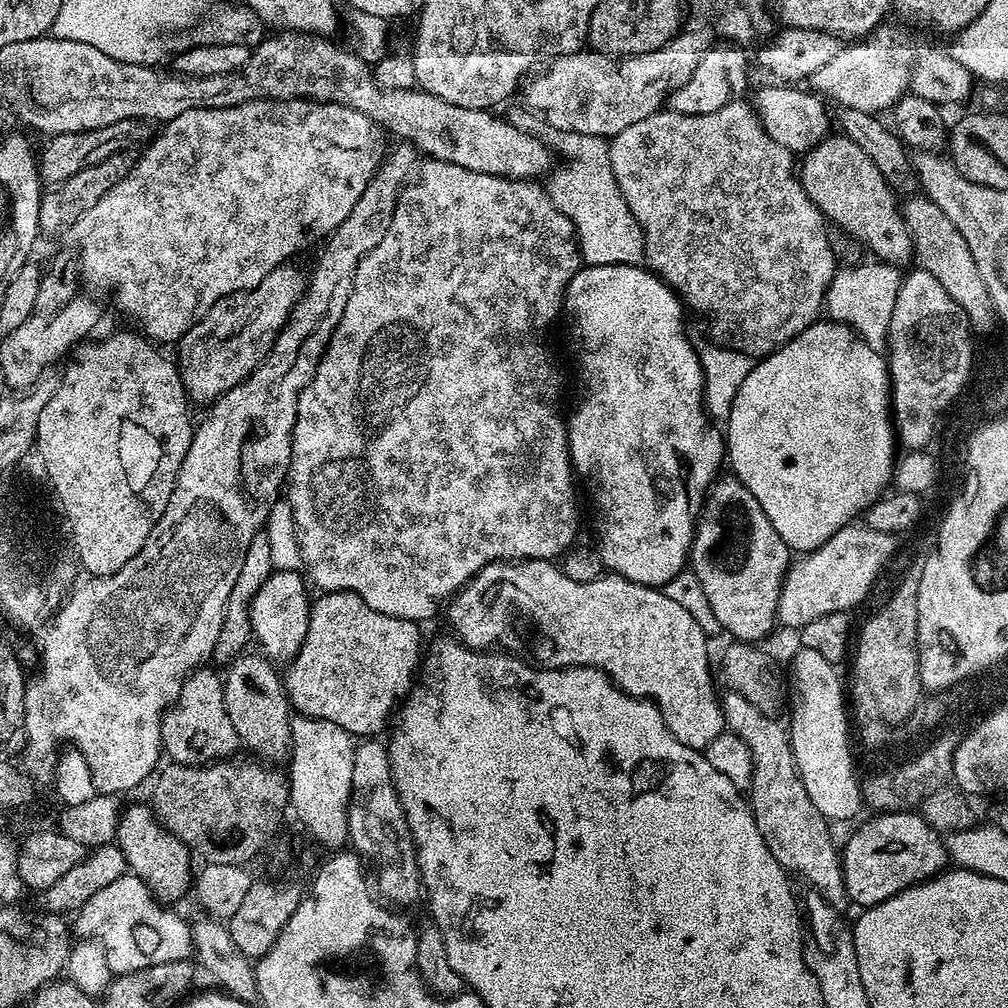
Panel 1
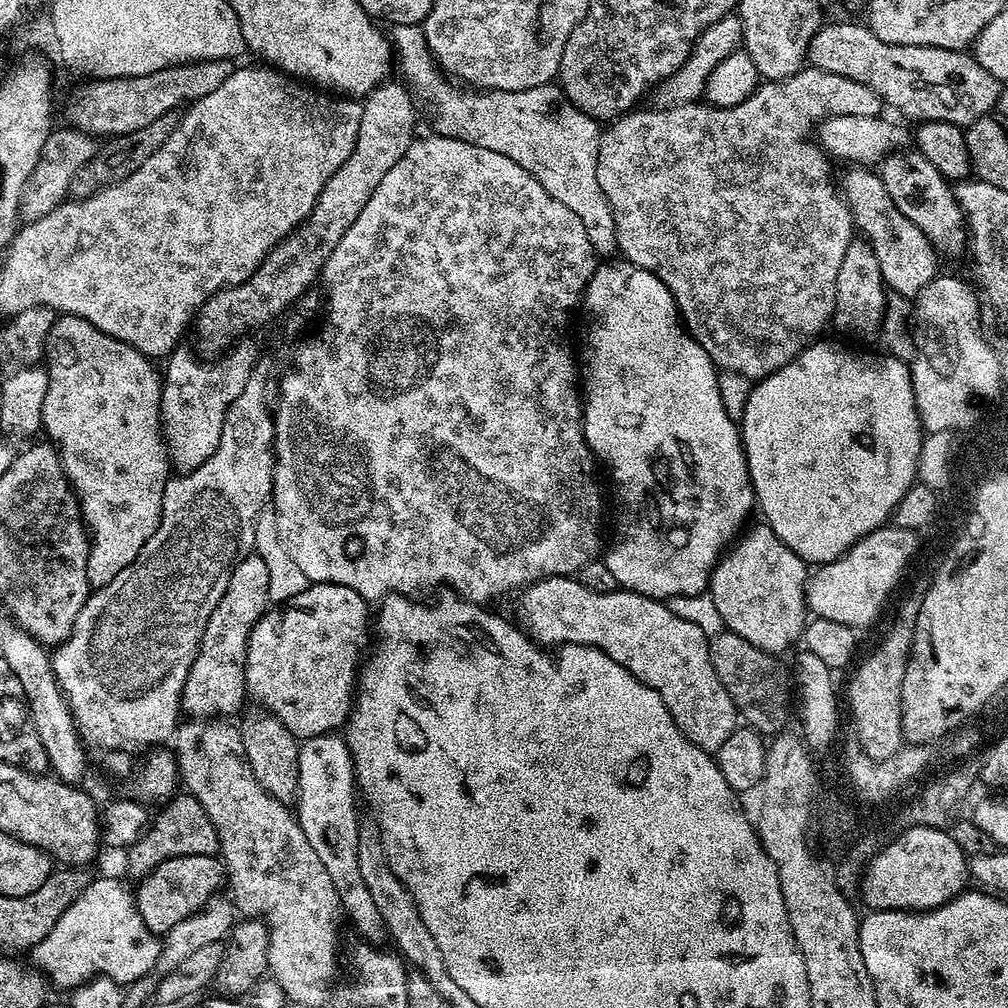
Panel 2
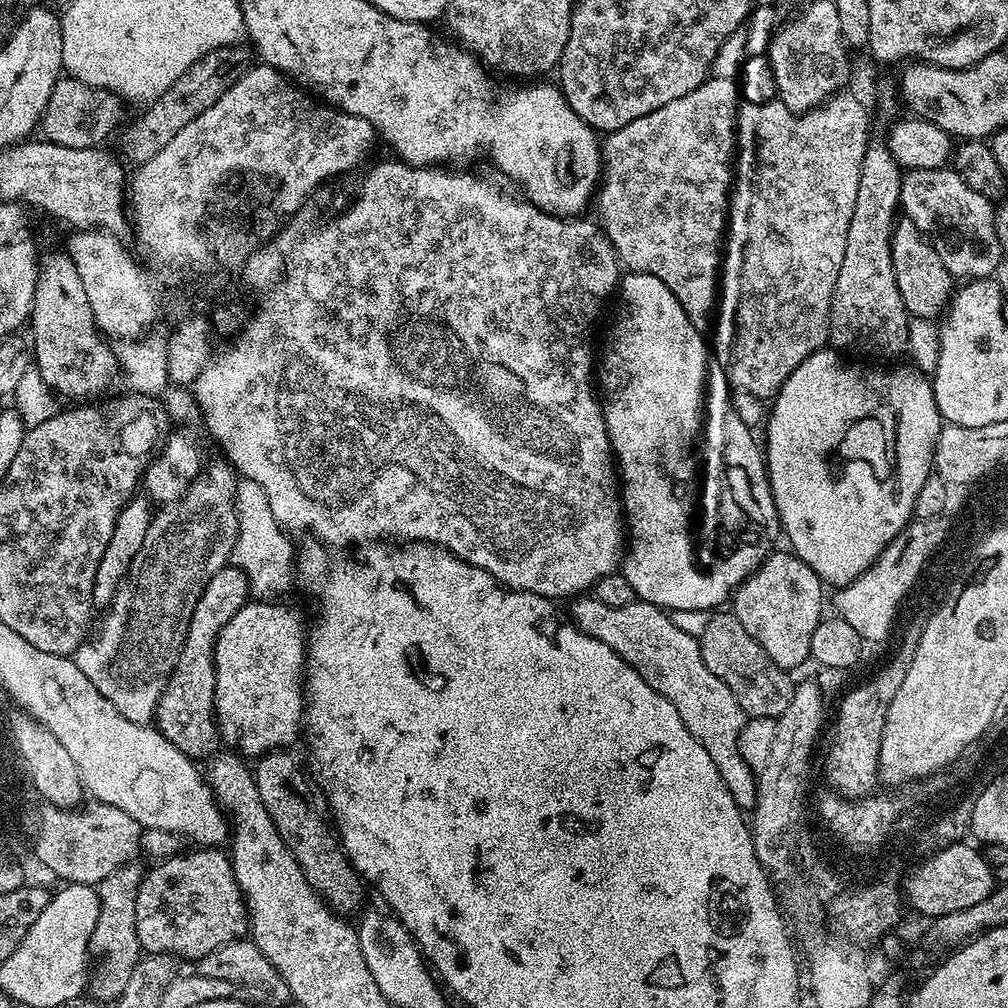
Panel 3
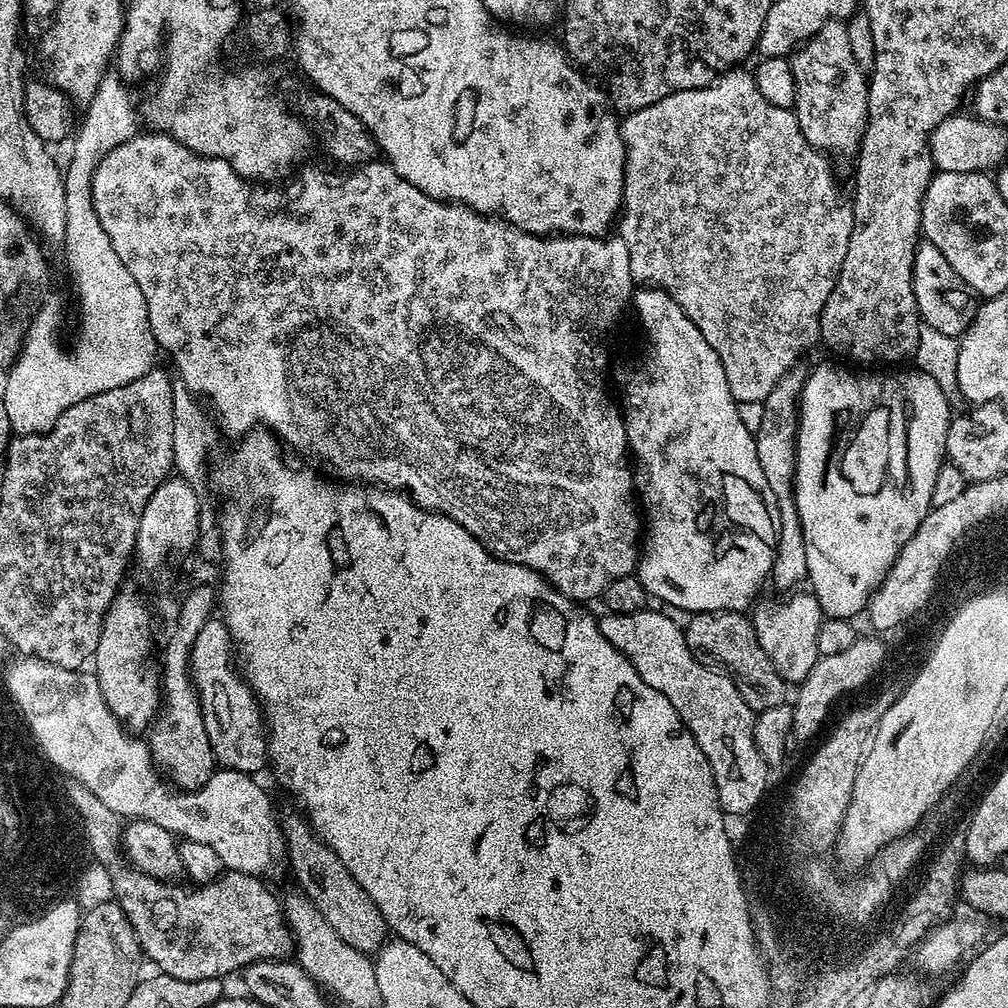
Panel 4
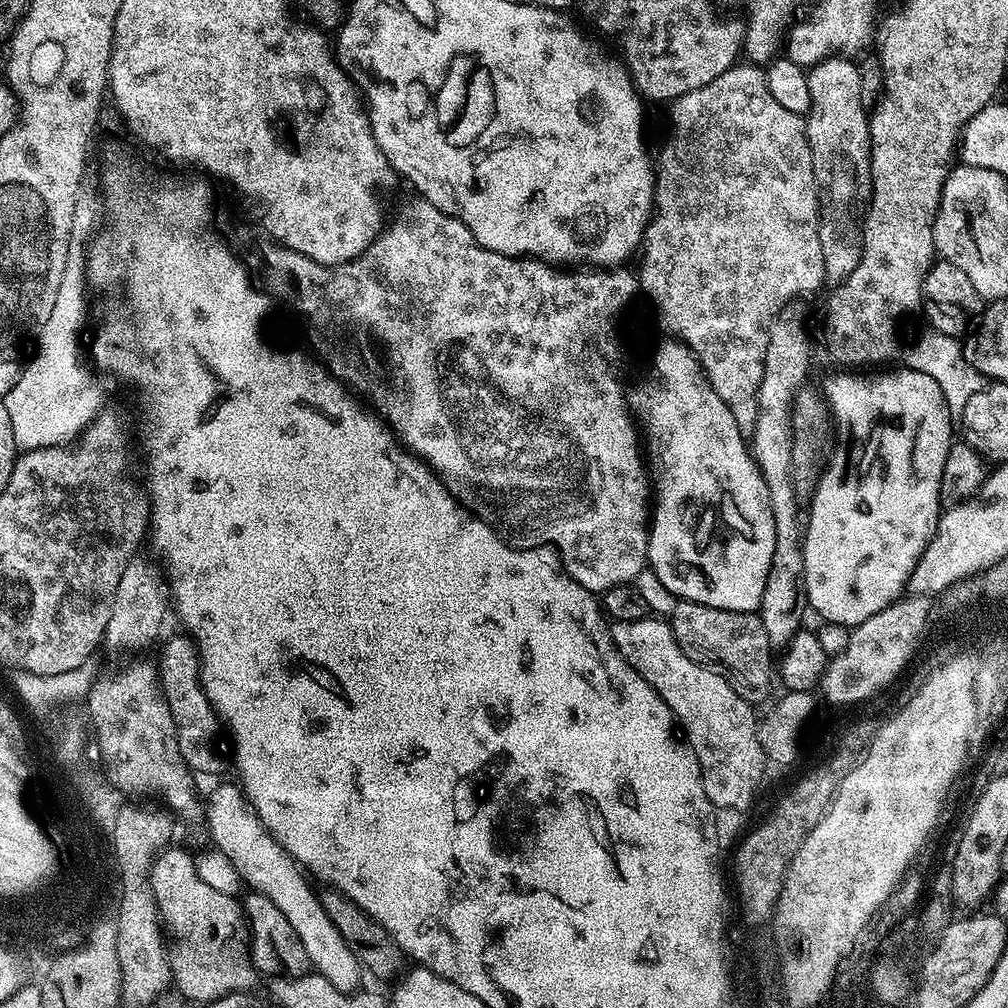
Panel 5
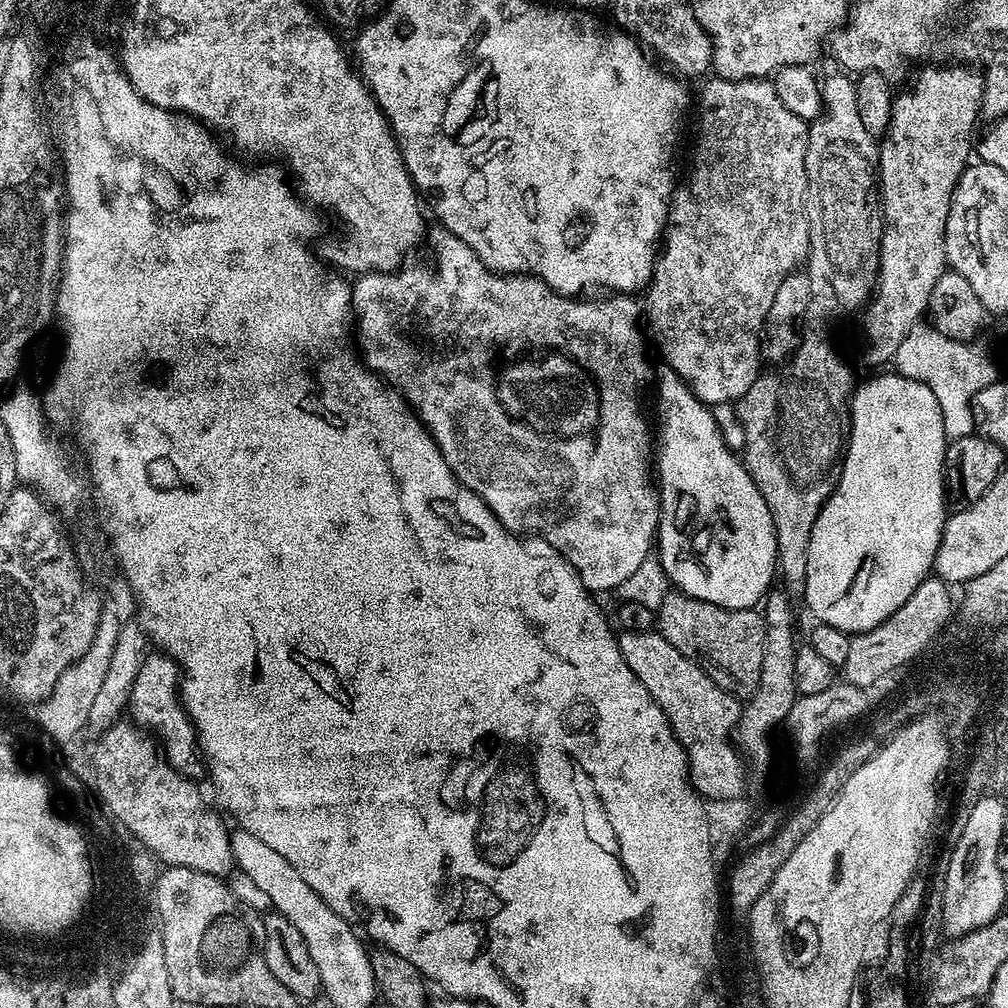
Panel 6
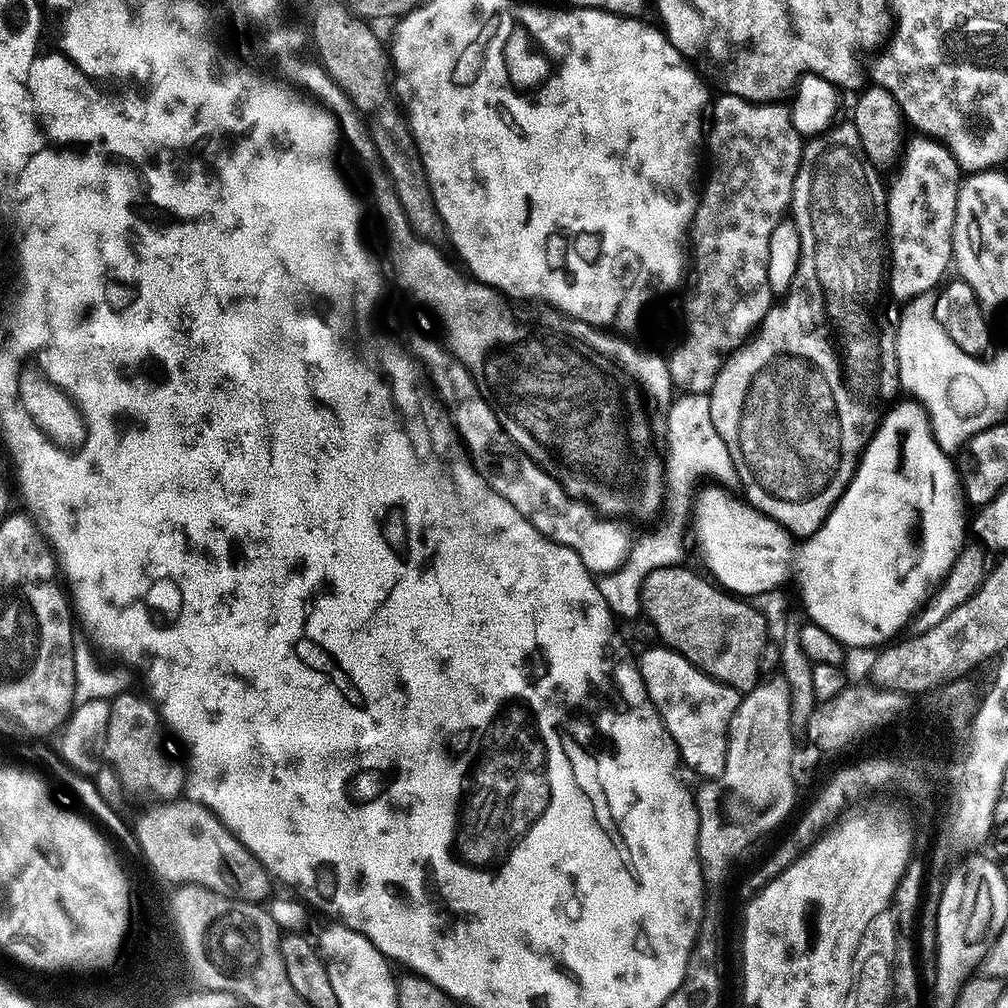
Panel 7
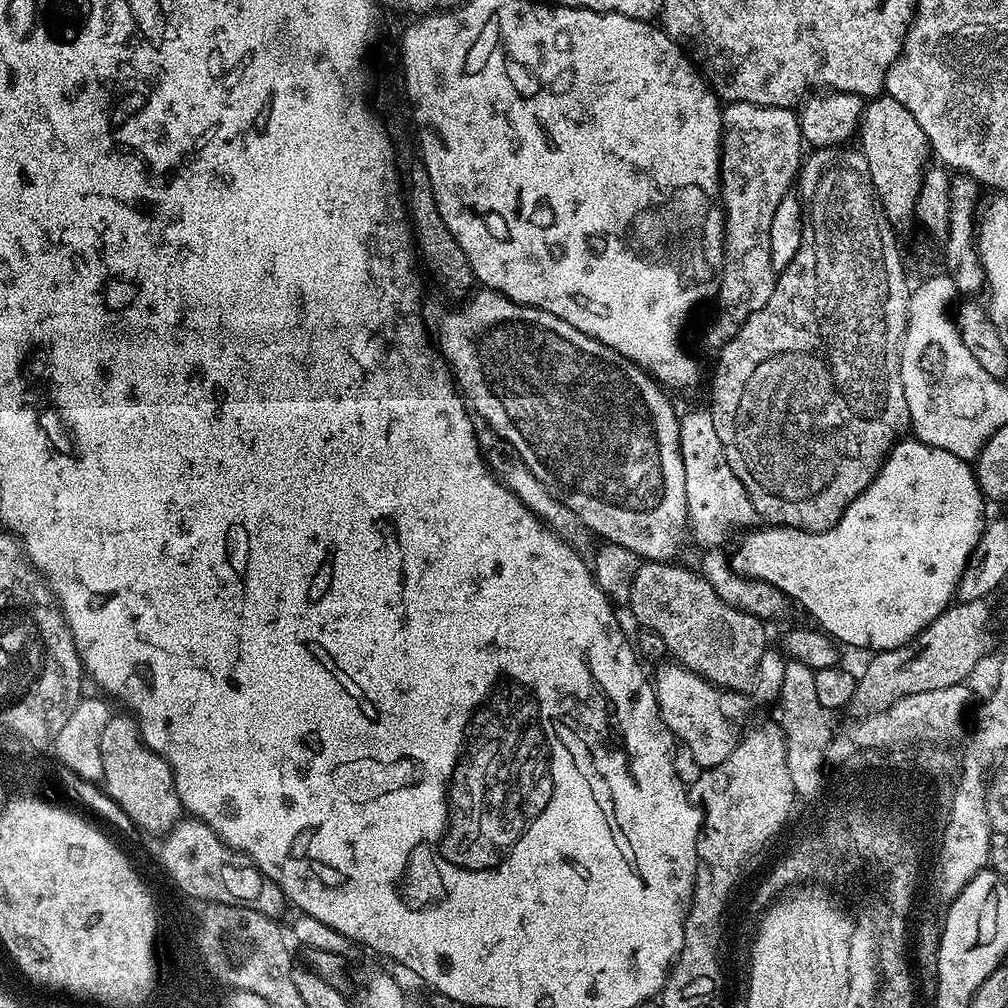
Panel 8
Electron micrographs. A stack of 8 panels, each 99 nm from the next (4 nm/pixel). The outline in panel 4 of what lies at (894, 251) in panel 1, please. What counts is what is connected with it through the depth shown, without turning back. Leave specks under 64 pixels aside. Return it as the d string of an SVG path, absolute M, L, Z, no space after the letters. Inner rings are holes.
M927 242L916 245L912 281L921 321L942 334L950 334L957 338L963 336L972 325L972 319L976 317L978 300L968 284L962 282L962 278L958 278L954 266L946 262L946 257L942 255L942 250L938 250L938 246Z

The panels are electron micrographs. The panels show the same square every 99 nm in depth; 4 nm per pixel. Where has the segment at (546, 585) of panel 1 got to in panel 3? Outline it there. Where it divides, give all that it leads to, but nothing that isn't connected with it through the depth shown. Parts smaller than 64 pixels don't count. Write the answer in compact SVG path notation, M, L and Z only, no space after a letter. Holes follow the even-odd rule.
M592 594L581 595L571 604L572 623L580 631L598 638L598 642L606 642L610 650L618 653L631 668L638 670L640 677L658 690L658 694L662 694L674 710L678 710L682 722L686 722L686 730L702 742L702 750L706 750L714 766L718 766L722 782L726 782L726 790L730 790L736 805L741 810L755 809L758 776L750 766L746 766L746 762L742 762L742 754L738 750L738 738L746 717L730 686L726 686L718 674L710 674L706 662L702 662L699 639L678 630L678 626L670 622L668 612L654 604L635 602L626 606L606 606Z

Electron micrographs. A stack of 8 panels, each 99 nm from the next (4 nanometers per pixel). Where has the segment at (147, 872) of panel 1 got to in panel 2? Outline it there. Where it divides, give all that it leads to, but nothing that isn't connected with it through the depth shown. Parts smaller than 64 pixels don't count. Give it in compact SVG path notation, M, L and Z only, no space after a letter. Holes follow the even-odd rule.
M183 856L161 862L150 875L140 881L140 889L135 889L136 908L140 911L142 922L152 932L166 934L180 920L201 911L209 900L222 888L226 873L216 856Z

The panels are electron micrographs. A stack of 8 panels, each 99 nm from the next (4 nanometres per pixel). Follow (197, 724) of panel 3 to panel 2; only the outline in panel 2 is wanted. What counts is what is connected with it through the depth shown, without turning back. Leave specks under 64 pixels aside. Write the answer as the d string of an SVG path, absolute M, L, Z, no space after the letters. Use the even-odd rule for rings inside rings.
M244 554L232 567L218 606L202 630L198 652L180 694L180 712L188 718L232 718L245 707L244 665L248 662L248 635L258 618L269 611L269 573L263 558Z

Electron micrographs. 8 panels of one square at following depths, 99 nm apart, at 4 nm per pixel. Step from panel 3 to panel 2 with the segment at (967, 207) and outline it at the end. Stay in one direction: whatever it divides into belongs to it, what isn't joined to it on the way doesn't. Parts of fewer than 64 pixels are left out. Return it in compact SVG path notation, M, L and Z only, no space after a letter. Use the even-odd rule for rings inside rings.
M897 150L885 156L878 165L878 175L882 178L886 194L894 198L894 206L926 234L926 238L931 242L932 247L937 250L945 248L954 255L965 255L969 247L968 229L964 218L964 211L956 201L956 193L953 185L945 180L943 174L926 158L921 152L915 150Z

